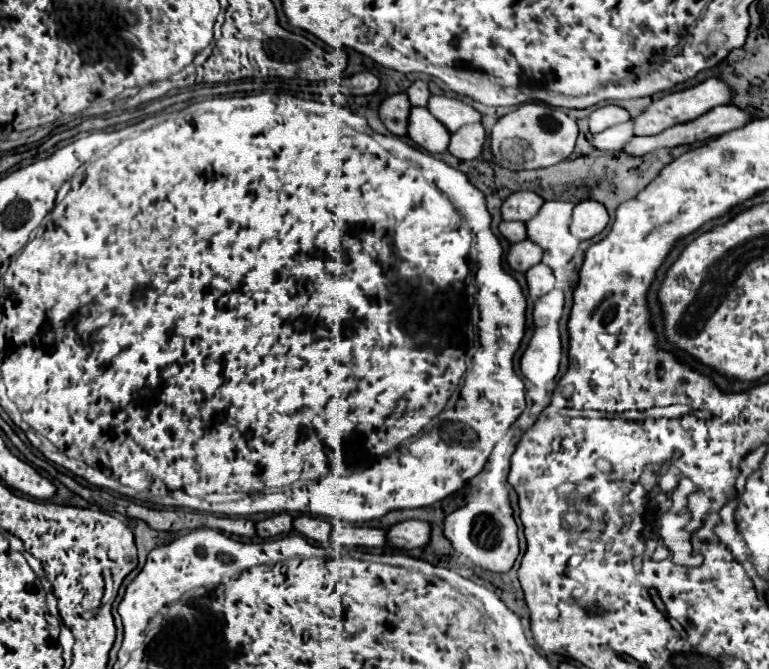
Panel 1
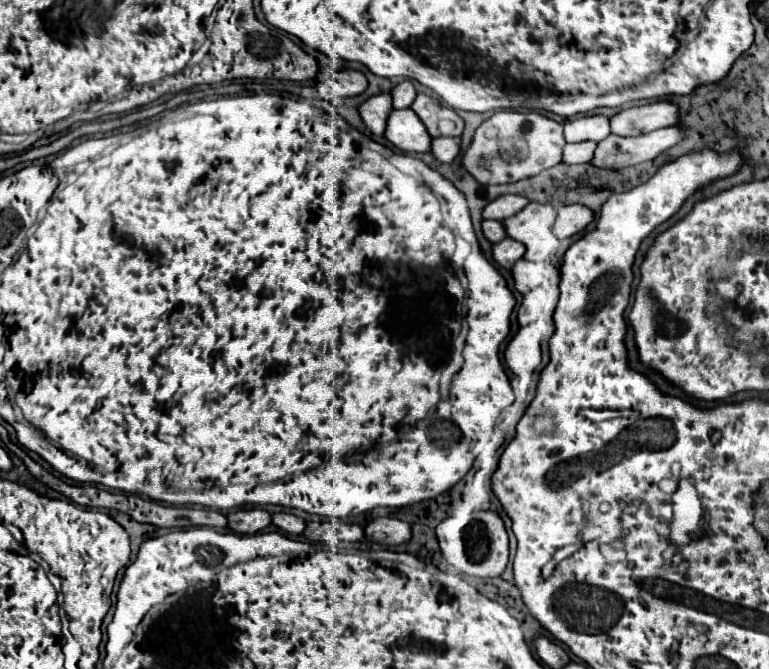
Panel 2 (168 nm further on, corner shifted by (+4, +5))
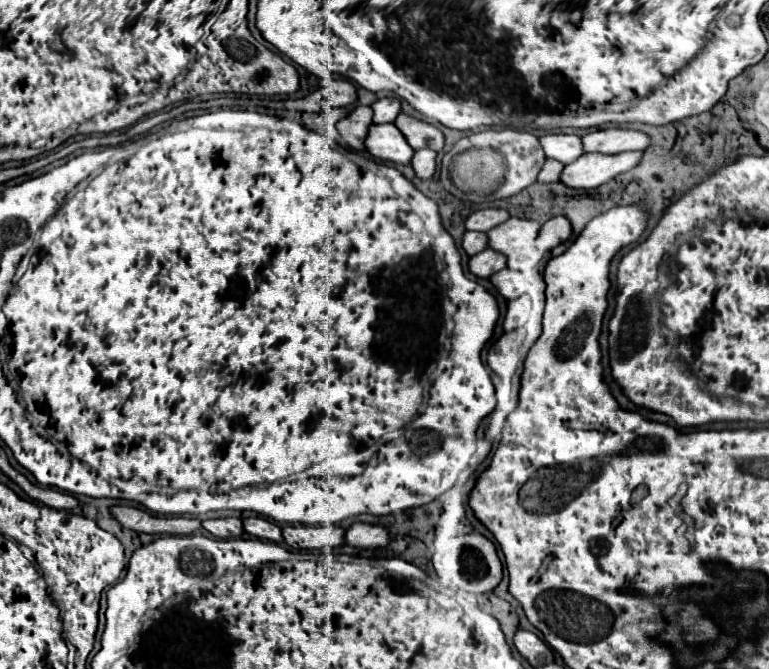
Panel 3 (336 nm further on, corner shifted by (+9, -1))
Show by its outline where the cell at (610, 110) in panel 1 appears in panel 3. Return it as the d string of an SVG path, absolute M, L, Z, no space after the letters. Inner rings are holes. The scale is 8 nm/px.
M547 134L541 136L539 142L543 146L545 158L557 160L561 164L569 164L583 154L581 138L575 134Z

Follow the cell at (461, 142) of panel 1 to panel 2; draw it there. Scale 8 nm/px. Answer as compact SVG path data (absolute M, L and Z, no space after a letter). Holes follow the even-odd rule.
M434 138L432 140L432 154L440 162L452 162L460 154L460 138Z

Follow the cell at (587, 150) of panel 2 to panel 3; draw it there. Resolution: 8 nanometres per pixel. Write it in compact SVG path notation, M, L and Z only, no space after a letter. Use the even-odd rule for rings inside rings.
M547 160L541 168L541 172L537 174L537 182L557 182L559 180L559 170L563 170L563 164L561 162L555 162L555 160Z

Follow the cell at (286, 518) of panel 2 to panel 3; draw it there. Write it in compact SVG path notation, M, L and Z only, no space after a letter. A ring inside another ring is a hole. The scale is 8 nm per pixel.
M245 518L243 520L243 530L249 534L249 536L255 536L259 540L269 540L269 542L275 542L275 544L281 544L283 538L281 538L281 528L265 518Z

